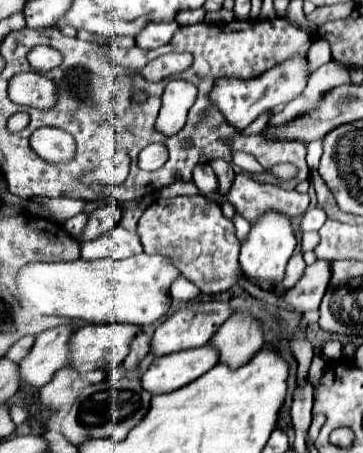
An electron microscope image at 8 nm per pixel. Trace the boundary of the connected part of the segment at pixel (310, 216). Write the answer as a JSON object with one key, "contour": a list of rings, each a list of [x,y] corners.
{"contour":[[[311,208],[305,212],[303,222],[301,222],[301,232],[309,232],[309,230],[319,230],[325,224],[327,216],[321,208]]]}

